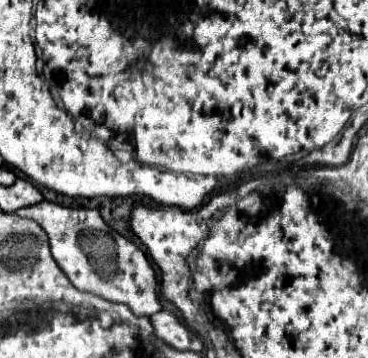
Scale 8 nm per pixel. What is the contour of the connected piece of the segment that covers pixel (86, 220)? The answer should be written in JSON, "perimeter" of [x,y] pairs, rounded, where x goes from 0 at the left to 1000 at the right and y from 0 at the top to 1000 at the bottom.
{"perimeter":[[[109,561],[98,573],[49,584],[43,595],[54,606],[92,612],[125,645],[125,656],[136,668],[136,701],[141,701],[147,729],[158,735],[158,746],[174,757],[174,768],[190,779],[190,791],[207,807],[255,818],[255,824],[266,824],[288,841],[304,841],[304,846],[348,852],[353,869],[380,885],[386,880],[408,885],[440,863],[435,835],[429,835],[429,813],[424,813],[424,768],[418,768],[418,751],[402,735],[397,712],[359,673],[348,673],[342,662],[332,662],[310,640],[299,640],[261,584],[190,584],[190,578],[168,578],[158,567],[141,567],[141,561]]]}

